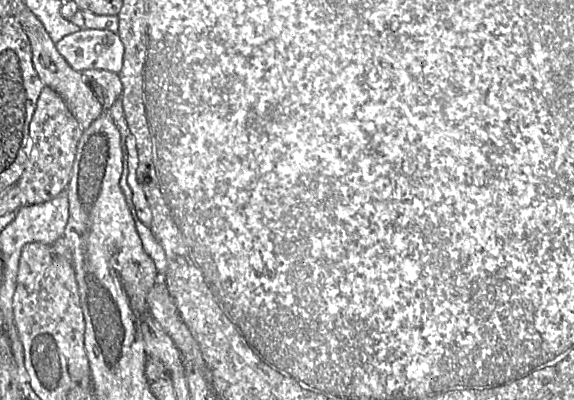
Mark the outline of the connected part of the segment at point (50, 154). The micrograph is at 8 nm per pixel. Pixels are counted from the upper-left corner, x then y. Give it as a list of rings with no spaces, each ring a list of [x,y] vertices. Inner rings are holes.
[[[45,86],[29,125],[31,150],[23,174],[16,185],[24,194],[27,204],[44,203],[65,193],[83,131],[61,96]]]

